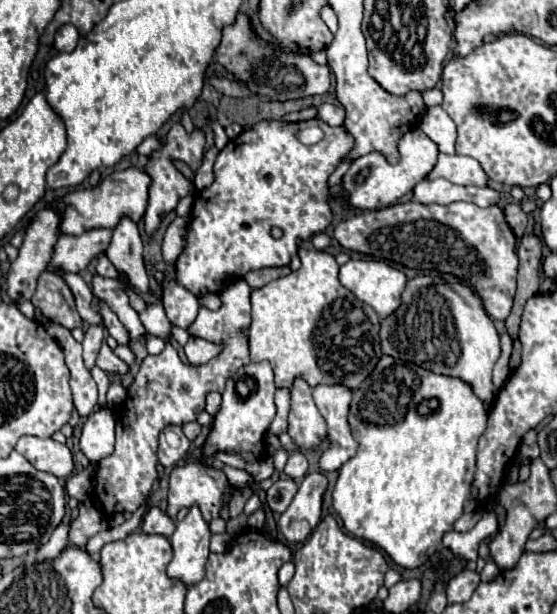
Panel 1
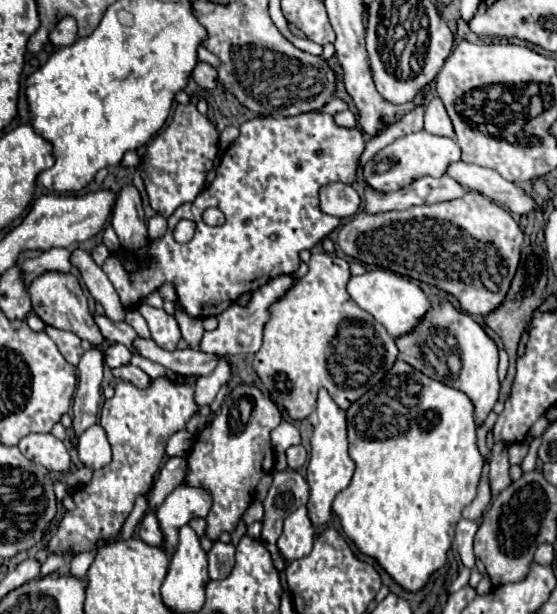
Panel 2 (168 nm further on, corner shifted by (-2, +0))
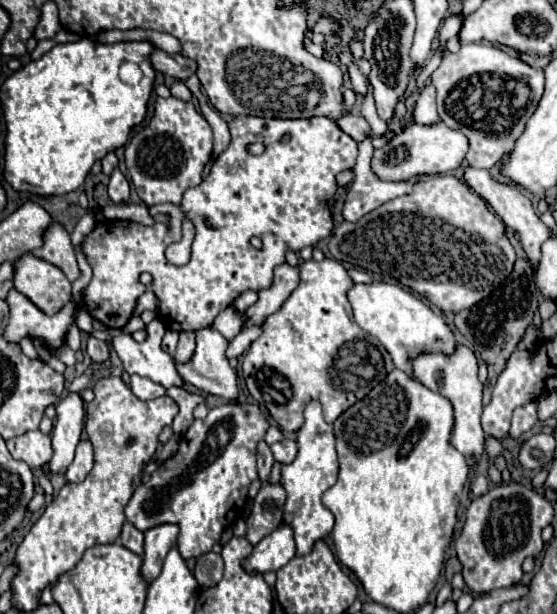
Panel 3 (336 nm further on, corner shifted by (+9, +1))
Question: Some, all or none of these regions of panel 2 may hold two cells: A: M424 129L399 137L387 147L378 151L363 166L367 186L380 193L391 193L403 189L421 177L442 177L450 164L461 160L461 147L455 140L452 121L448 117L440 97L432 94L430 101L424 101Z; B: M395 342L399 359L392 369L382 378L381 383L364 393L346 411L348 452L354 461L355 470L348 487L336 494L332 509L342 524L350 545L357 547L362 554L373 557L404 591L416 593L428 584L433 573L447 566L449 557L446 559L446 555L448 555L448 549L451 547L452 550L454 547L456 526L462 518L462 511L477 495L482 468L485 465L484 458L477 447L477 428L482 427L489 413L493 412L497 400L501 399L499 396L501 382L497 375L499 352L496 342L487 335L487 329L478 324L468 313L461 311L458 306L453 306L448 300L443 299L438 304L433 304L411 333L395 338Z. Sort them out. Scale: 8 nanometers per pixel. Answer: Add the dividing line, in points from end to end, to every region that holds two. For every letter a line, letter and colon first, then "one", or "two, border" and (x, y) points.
A: two, border (423, 129), (433, 134), (454, 138)
B: two, border (399, 357), (431, 378), (460, 390), (473, 406), (473, 418), (477, 427)

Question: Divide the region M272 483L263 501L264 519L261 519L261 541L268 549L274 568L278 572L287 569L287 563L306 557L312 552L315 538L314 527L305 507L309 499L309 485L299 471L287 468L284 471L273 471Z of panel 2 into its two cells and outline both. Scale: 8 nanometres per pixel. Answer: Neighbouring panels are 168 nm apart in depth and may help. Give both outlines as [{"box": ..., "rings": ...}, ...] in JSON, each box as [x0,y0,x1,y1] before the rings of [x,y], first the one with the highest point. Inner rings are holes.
[{"box":[261,468,309,572],"rings":[[[287,468],[273,471],[272,483],[263,501],[264,519],[261,519],[261,541],[268,549],[274,568],[278,572],[287,569],[284,556],[277,547],[284,521],[298,507],[306,506],[309,499],[309,485],[299,471]]]},{"box":[277,506,315,563],"rings":[[[305,506],[298,507],[284,521],[277,547],[287,563],[306,557],[312,552],[315,538],[314,527]]]}]

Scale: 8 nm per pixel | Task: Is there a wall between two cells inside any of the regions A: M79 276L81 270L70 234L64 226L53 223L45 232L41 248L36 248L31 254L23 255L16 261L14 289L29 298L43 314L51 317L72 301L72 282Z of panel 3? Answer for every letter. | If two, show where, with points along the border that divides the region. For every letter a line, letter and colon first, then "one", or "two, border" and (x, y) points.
A: two, border (30, 254), (56, 265), (71, 283)

